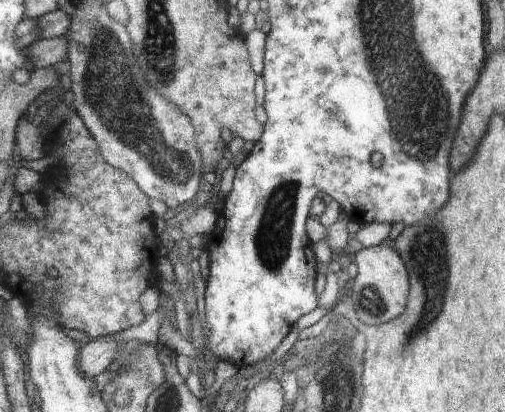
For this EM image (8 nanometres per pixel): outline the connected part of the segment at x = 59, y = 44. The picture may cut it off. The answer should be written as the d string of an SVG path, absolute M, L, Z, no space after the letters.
M66 36L52 39L38 39L27 47L31 68L48 68L55 62L66 61L70 45L70 40Z

